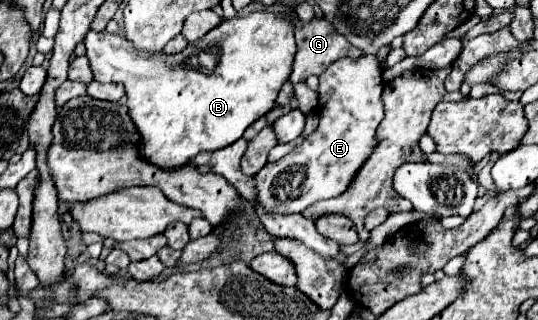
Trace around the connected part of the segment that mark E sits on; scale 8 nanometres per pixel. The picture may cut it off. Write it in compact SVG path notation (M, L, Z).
M362 56L362 58L342 58L334 62L322 76L320 76L320 124L318 128L308 136L304 144L300 144L294 152L286 154L284 158L276 162L268 162L256 176L258 186L258 206L262 206L268 214L296 214L308 208L310 204L326 198L340 196L342 190L348 188L354 174L362 166L362 162L370 156L374 148L374 136L380 120L384 118L384 106L382 106L382 68L378 64L376 56Z

